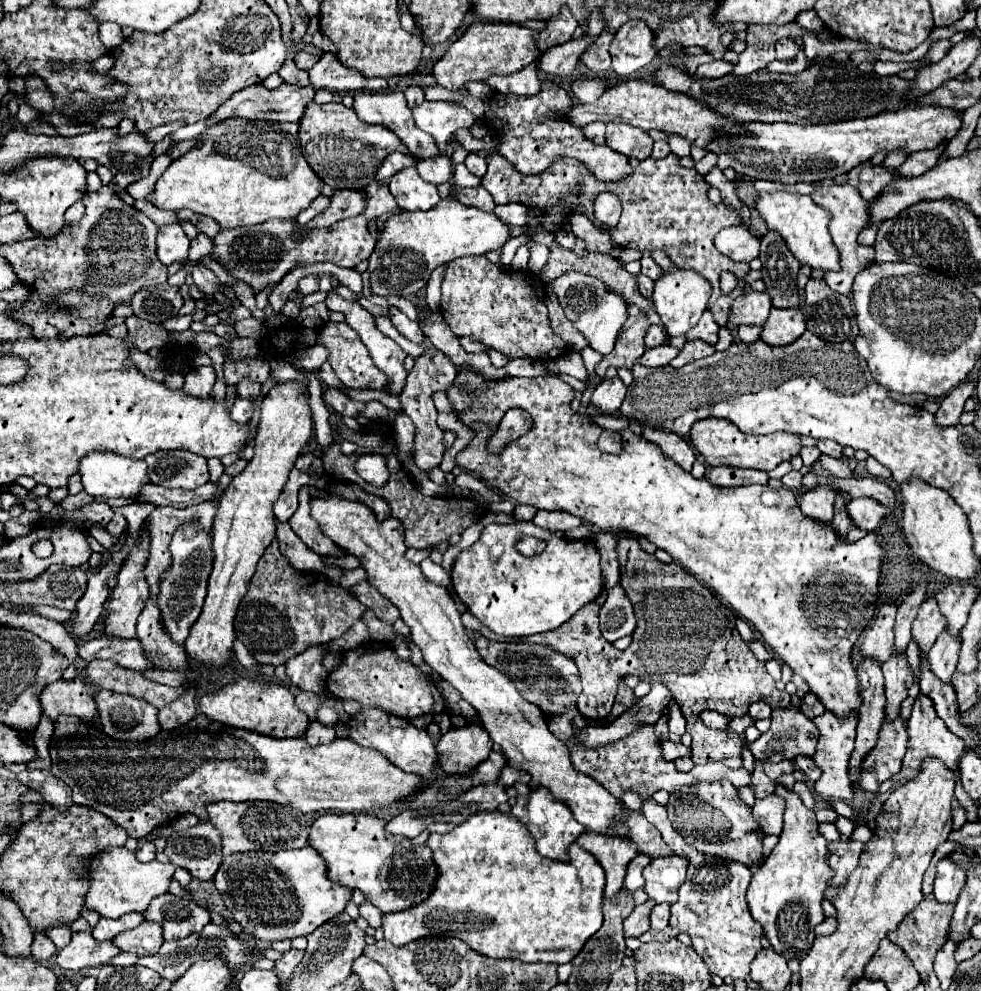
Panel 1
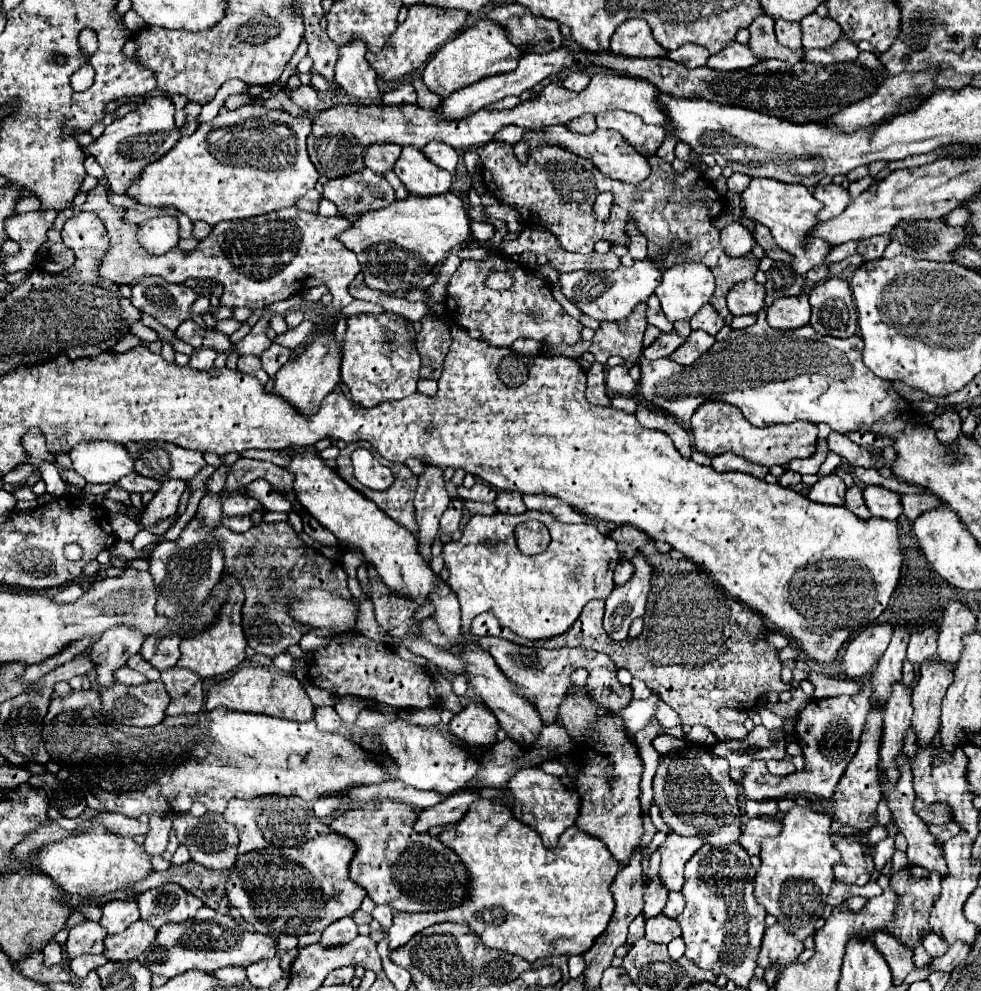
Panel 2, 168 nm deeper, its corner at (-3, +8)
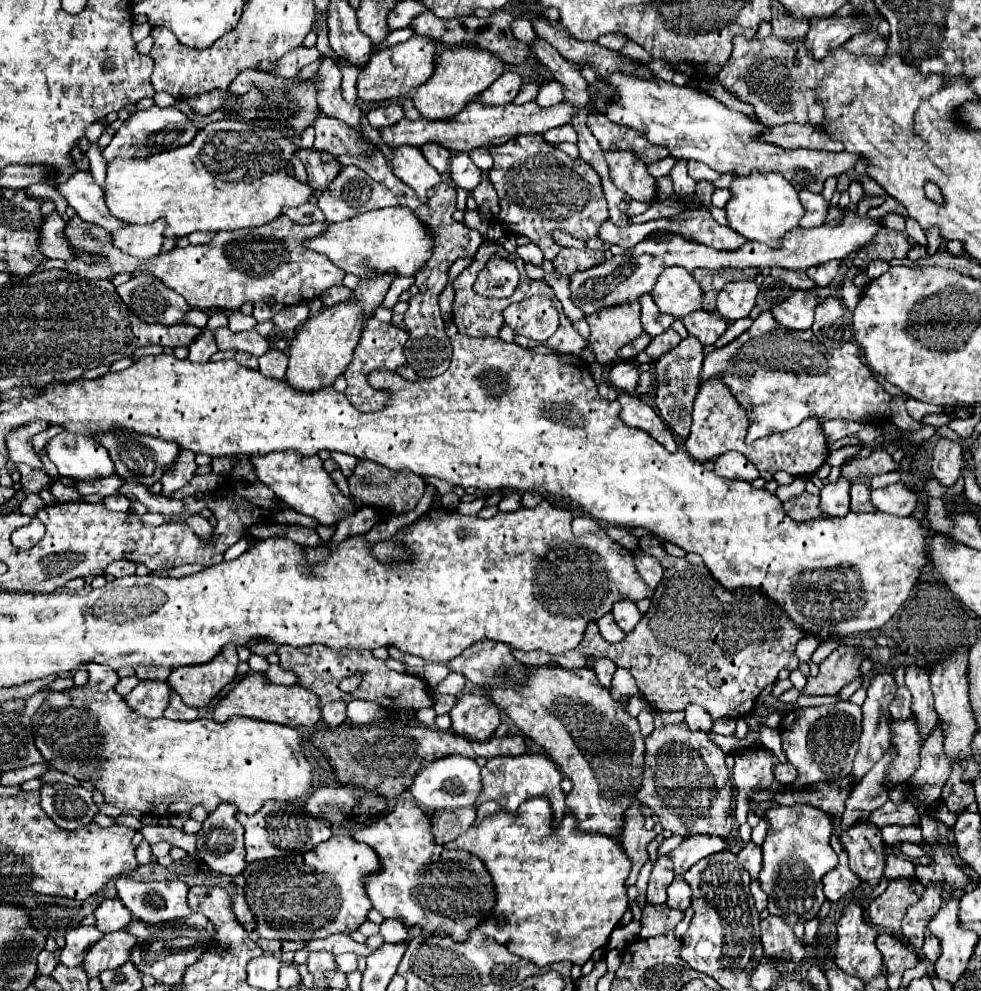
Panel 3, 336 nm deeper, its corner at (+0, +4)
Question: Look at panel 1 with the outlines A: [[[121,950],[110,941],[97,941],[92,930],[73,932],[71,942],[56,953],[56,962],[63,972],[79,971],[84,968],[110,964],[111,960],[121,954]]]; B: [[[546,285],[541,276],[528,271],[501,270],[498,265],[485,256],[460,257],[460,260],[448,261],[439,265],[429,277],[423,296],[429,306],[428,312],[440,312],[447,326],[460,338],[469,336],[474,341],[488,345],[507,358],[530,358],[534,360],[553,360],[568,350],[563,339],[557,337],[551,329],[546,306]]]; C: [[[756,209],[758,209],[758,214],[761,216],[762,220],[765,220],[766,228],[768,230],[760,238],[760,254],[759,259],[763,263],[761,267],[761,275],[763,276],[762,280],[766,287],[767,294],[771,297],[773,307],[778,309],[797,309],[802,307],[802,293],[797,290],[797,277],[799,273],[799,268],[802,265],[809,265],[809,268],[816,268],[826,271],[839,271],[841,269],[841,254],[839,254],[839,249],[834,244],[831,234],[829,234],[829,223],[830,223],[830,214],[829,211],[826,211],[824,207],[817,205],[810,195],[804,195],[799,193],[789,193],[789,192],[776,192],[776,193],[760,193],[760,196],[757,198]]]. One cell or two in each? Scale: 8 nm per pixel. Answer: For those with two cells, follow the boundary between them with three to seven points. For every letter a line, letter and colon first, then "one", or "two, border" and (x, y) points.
A: one
B: two, border (446, 264), (440, 283), (439, 311)
C: two, border (768, 230), (773, 229), (785, 241), (789, 251), (802, 264)

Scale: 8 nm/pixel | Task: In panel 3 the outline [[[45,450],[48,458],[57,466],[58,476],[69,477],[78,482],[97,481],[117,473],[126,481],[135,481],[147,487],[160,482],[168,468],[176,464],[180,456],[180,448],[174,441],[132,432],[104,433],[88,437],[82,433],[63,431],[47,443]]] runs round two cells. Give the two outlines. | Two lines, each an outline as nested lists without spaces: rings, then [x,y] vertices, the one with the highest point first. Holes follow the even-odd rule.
[[[63,431],[45,447],[48,458],[57,466],[56,475],[78,481],[97,481],[115,474],[105,446],[94,437]]]
[[[104,433],[100,436],[94,436],[94,439],[100,441],[101,445],[105,446],[105,450],[109,452],[117,475],[124,477],[126,481],[135,481],[135,483],[147,487],[160,482],[168,468],[176,464],[176,460],[180,456],[180,448],[178,448],[177,443],[174,443],[174,441],[142,436],[139,433]]]

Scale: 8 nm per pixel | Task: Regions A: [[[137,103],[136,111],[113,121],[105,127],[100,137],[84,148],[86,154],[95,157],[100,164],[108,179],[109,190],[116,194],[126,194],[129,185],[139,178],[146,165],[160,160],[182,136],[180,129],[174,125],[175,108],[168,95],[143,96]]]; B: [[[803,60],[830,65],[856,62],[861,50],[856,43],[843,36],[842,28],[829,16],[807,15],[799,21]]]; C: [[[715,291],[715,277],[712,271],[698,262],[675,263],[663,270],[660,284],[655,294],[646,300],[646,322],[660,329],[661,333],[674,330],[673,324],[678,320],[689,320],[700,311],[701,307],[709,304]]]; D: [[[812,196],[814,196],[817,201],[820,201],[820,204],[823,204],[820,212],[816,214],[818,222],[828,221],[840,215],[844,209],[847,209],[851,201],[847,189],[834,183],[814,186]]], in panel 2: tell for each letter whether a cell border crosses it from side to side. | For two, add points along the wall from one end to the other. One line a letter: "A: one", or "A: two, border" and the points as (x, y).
A: one
B: two, border (843, 37), (839, 38), (828, 48), (802, 50)
C: two, border (655, 293), (661, 310), (673, 323)
D: one

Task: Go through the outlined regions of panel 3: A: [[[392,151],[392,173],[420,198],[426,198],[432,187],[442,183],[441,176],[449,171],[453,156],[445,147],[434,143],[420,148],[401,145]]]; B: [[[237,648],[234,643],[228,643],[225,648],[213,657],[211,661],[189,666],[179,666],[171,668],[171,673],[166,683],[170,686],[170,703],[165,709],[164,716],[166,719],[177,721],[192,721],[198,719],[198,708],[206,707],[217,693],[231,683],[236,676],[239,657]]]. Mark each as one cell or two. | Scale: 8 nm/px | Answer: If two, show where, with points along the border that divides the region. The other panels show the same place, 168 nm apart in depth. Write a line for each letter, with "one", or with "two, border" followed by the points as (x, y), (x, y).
A: two, border (420, 148), (424, 158), (438, 172), (442, 173)
B: two, border (172, 690), (185, 703), (197, 708)

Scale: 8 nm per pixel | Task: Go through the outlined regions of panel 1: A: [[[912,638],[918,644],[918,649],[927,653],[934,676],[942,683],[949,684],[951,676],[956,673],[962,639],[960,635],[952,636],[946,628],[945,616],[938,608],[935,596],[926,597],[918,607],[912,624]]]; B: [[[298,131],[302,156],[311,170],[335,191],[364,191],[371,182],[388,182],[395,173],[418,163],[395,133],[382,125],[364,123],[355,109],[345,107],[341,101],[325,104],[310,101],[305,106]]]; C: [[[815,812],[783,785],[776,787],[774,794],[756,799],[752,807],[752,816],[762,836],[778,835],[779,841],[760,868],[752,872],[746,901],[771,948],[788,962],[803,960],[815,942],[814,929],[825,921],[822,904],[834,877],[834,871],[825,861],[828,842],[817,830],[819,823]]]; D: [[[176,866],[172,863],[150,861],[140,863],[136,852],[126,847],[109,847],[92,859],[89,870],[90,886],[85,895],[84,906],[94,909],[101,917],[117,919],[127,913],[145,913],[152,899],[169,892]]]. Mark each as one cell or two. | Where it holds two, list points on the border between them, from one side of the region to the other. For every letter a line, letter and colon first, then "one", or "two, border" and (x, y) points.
A: two, border (945, 627), (934, 640), (927, 652)
B: two, border (407, 154), (399, 151), (391, 152), (376, 170), (376, 179)
C: two, border (774, 794), (779, 795), (785, 801), (783, 825), (778, 836)
D: one

